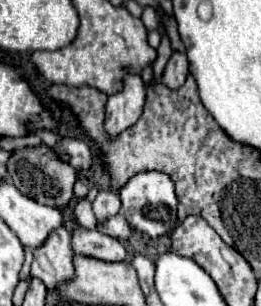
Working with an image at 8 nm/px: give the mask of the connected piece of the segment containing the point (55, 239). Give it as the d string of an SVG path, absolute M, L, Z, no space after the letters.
M67 228L55 230L49 236L49 242L33 250L33 254L31 278L39 278L49 290L57 290L63 282L71 282L75 278L75 252L71 248L71 234Z

